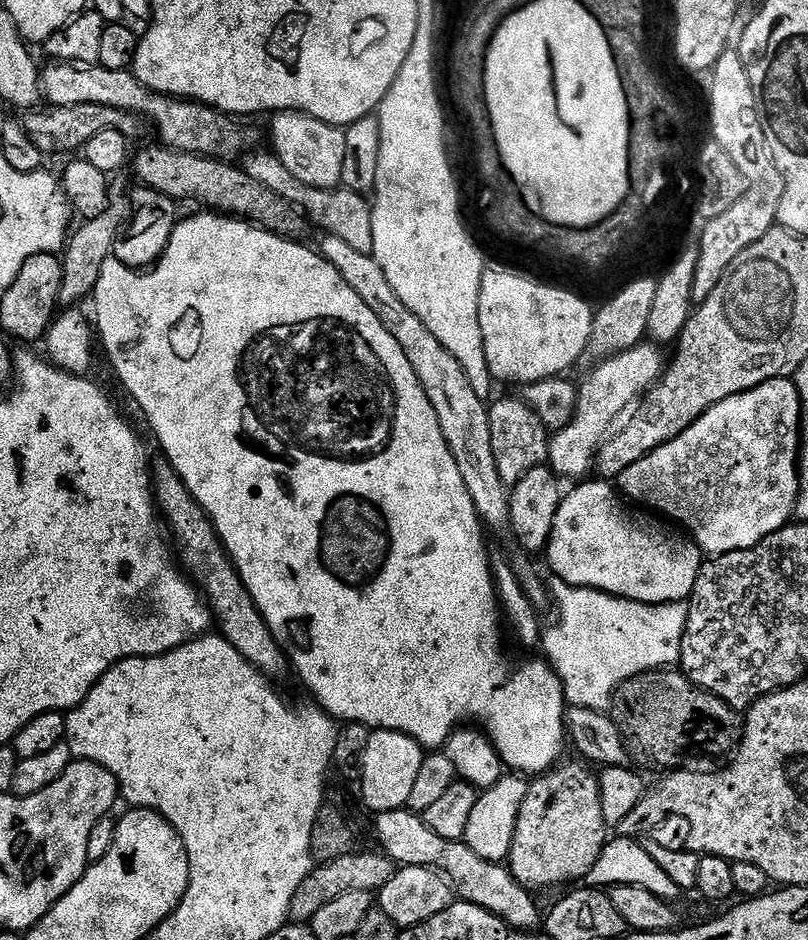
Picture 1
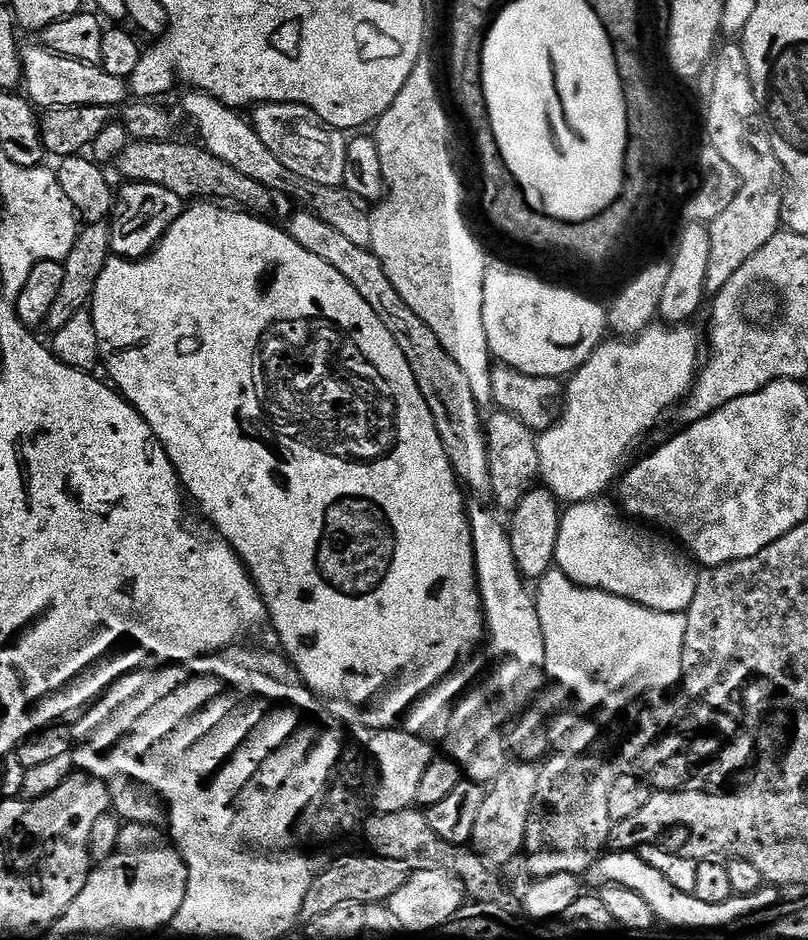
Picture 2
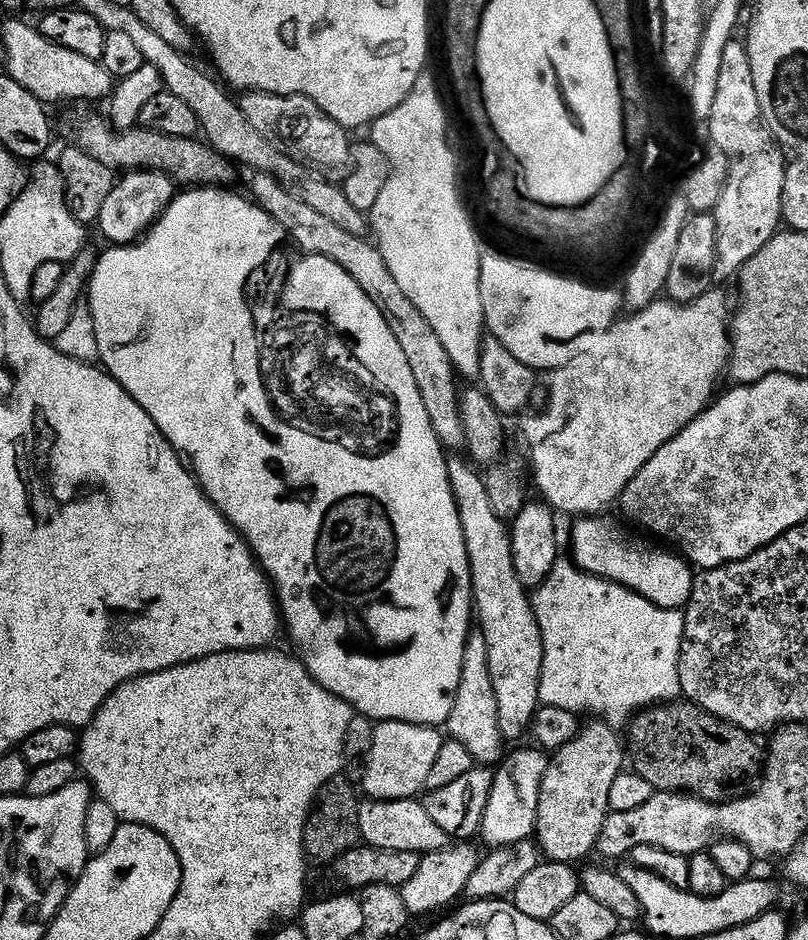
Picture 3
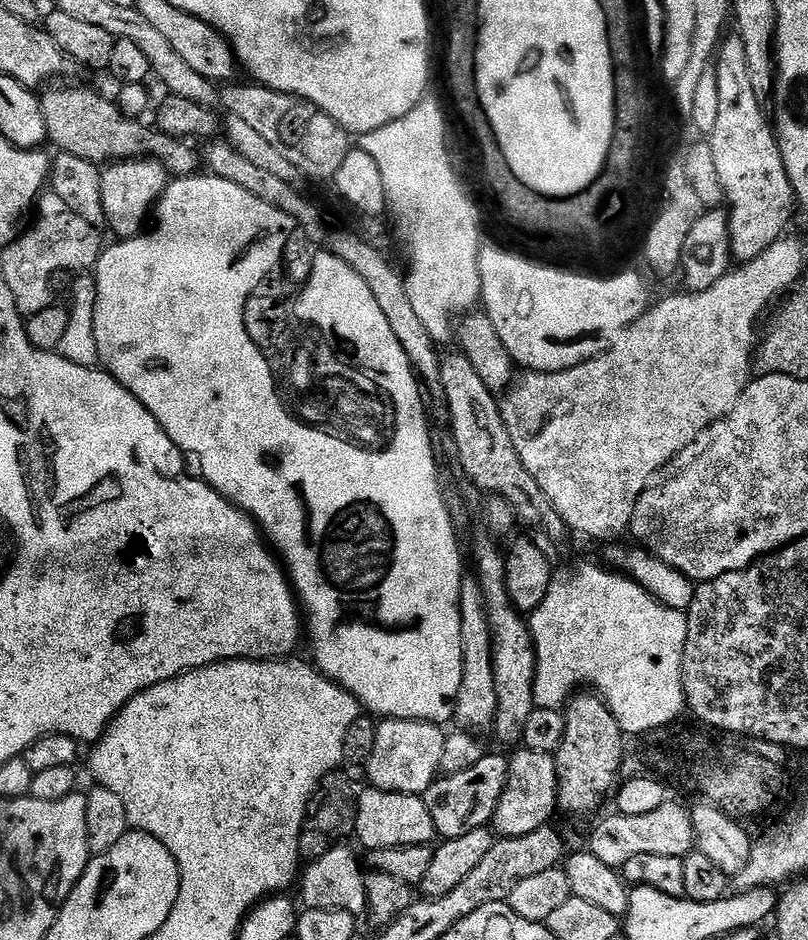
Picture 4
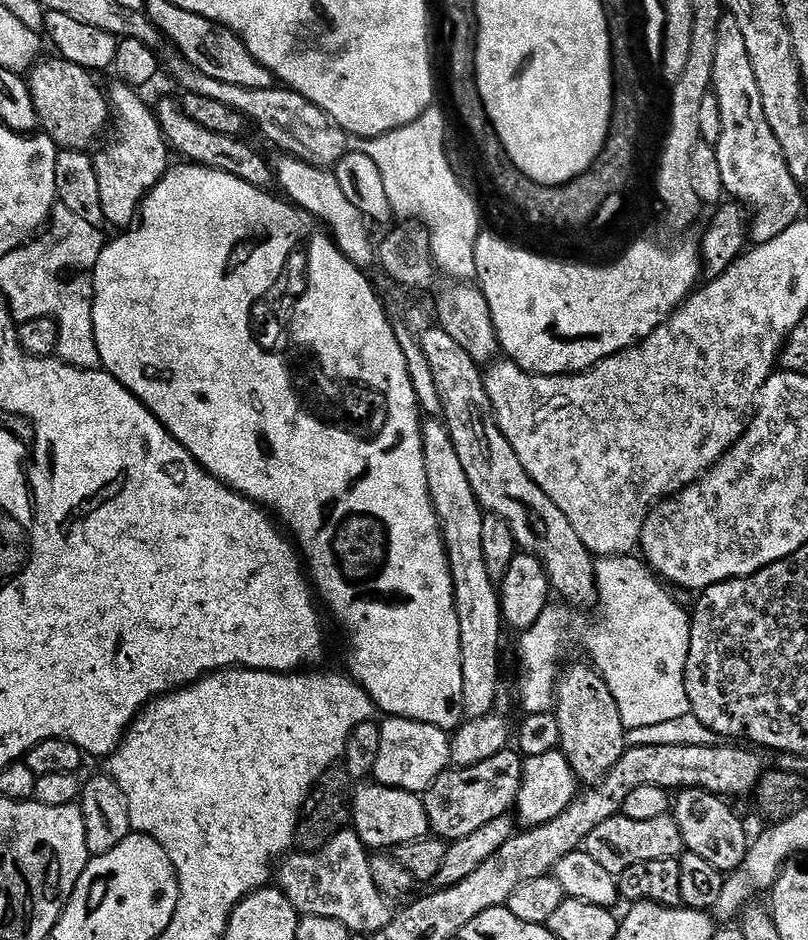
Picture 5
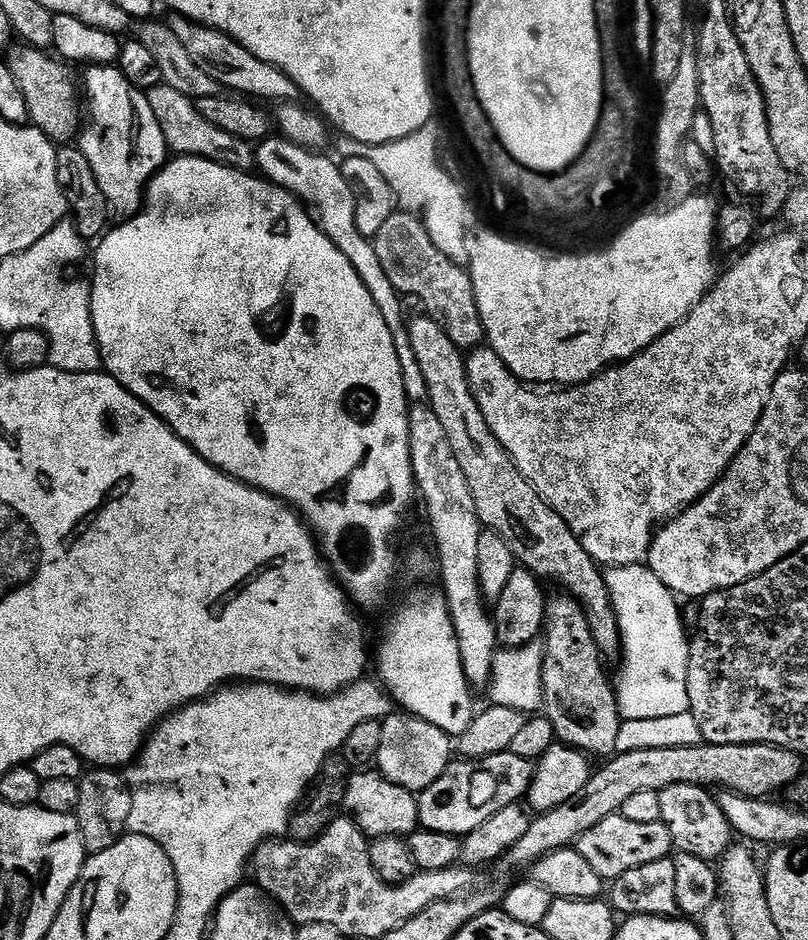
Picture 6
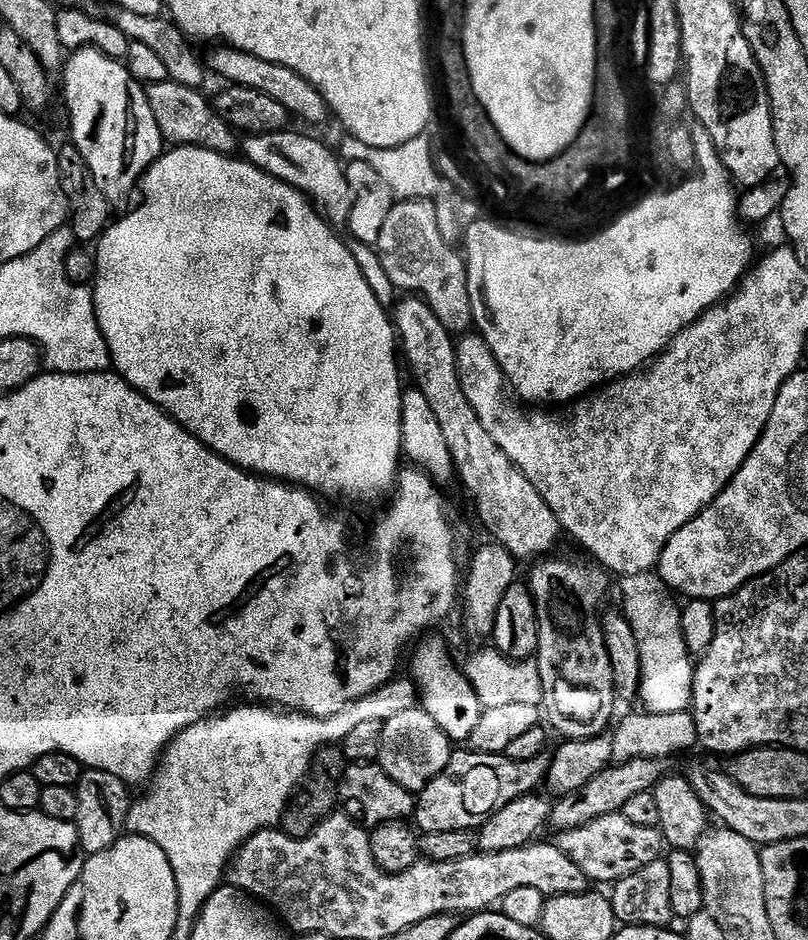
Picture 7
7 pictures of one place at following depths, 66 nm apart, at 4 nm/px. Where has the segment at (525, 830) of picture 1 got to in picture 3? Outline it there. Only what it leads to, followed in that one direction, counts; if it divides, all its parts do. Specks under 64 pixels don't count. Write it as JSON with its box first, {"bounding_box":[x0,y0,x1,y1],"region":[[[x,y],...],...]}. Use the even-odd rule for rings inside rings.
{"bounding_box":[534,722,626,866],"region":[[[603,722],[588,723],[592,724],[585,723],[579,734],[549,759],[546,778],[542,784],[534,839],[539,844],[541,853],[553,864],[576,866],[579,865],[579,860],[596,852],[596,843],[610,811],[610,790],[614,790],[614,782],[626,768],[626,744],[621,733]]]}

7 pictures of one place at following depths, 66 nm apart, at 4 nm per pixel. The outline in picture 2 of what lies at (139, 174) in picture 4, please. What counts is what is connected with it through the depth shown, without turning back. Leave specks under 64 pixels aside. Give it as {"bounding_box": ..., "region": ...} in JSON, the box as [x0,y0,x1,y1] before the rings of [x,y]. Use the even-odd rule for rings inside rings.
{"bounding_box":[110,181,186,260],"region":[[[144,181],[124,182],[121,185],[110,217],[112,252],[126,260],[139,260],[160,243],[168,233],[168,227],[184,212],[186,204],[178,194],[174,194],[174,190],[166,190],[166,186]]]}

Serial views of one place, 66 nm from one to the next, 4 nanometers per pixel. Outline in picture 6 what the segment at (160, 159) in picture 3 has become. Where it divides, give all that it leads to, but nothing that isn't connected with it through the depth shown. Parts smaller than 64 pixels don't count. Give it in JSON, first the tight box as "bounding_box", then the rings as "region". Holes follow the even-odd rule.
{"bounding_box":[6,42,82,145],"region":[[[23,42],[9,47],[6,63],[18,86],[22,86],[31,125],[42,130],[57,145],[71,143],[82,127],[82,92],[78,87],[78,76],[71,72],[73,69],[55,55]]]}

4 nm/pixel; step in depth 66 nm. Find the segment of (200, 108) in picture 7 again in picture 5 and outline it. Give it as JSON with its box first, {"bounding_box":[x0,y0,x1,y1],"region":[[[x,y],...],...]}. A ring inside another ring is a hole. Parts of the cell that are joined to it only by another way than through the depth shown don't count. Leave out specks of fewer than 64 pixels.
{"bounding_box":[154,98,276,189],"region":[[[173,98],[173,100],[160,100],[157,104],[154,104],[154,111],[156,114],[156,121],[160,124],[160,129],[164,135],[164,139],[168,141],[168,147],[173,153],[176,152],[180,155],[180,158],[183,158],[189,164],[201,164],[204,168],[209,168],[210,170],[222,170],[226,174],[234,174],[234,178],[242,178],[242,182],[250,182],[250,186],[258,186],[259,188],[271,189],[273,185],[276,184],[276,173],[274,171],[273,165],[270,163],[268,165],[268,160],[260,152],[255,152],[250,145],[247,144],[247,139],[241,138],[239,136],[227,136],[226,134],[214,134],[210,130],[206,130],[203,126],[198,126],[198,122],[193,122],[190,118],[186,118],[186,114],[180,109],[179,99]]]}

